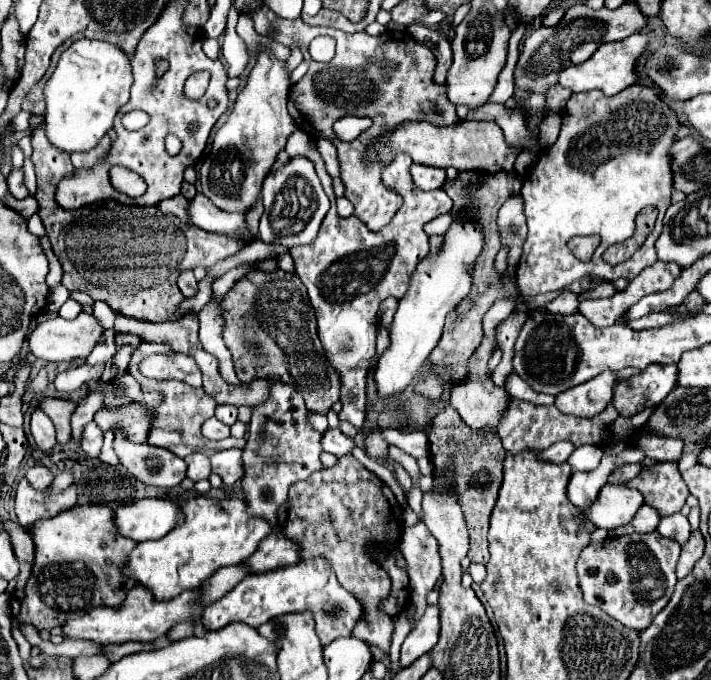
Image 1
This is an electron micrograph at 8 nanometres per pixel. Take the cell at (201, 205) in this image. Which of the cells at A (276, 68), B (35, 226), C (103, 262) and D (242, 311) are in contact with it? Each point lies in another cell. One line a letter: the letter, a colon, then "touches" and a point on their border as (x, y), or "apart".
A: touches (218, 206)
B: apart
C: touches (218, 233)
D: apart

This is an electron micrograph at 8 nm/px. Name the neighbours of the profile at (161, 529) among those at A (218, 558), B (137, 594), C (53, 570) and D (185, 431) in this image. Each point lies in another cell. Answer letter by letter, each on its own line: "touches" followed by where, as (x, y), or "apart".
A: touches (169, 531)
B: apart
C: touches (118, 532)
D: apart

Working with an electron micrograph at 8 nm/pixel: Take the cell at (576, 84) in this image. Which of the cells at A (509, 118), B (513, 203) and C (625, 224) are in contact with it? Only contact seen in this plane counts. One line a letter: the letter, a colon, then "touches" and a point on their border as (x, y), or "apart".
A: apart
B: apart
C: touches (603, 92)

